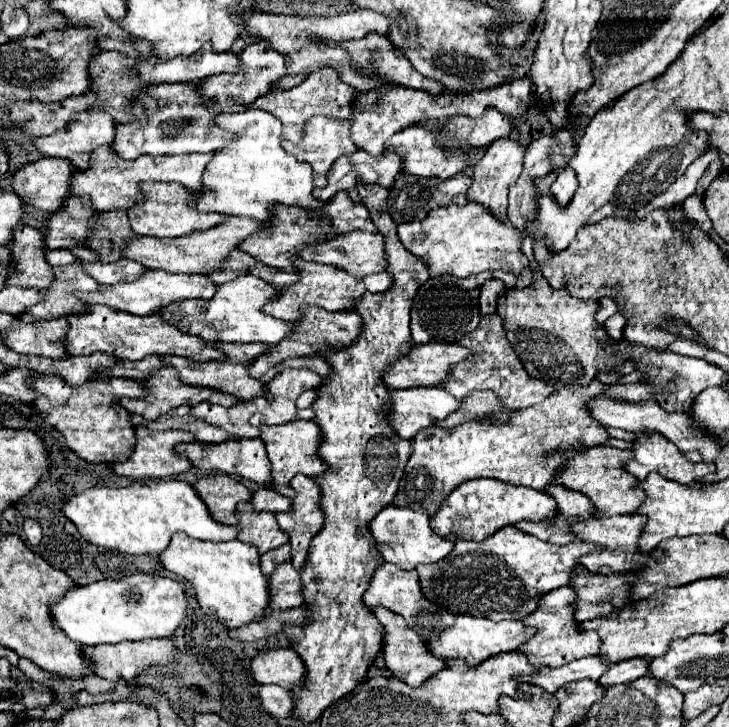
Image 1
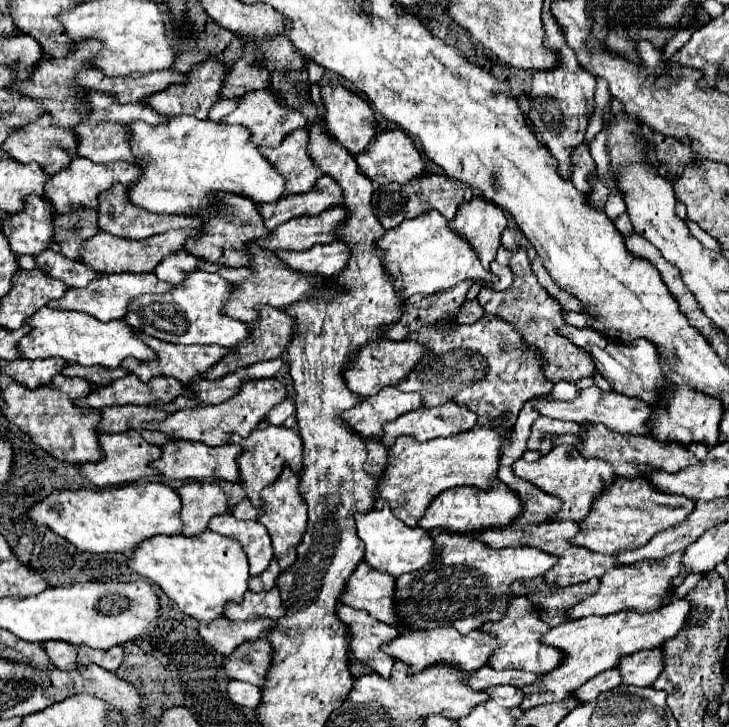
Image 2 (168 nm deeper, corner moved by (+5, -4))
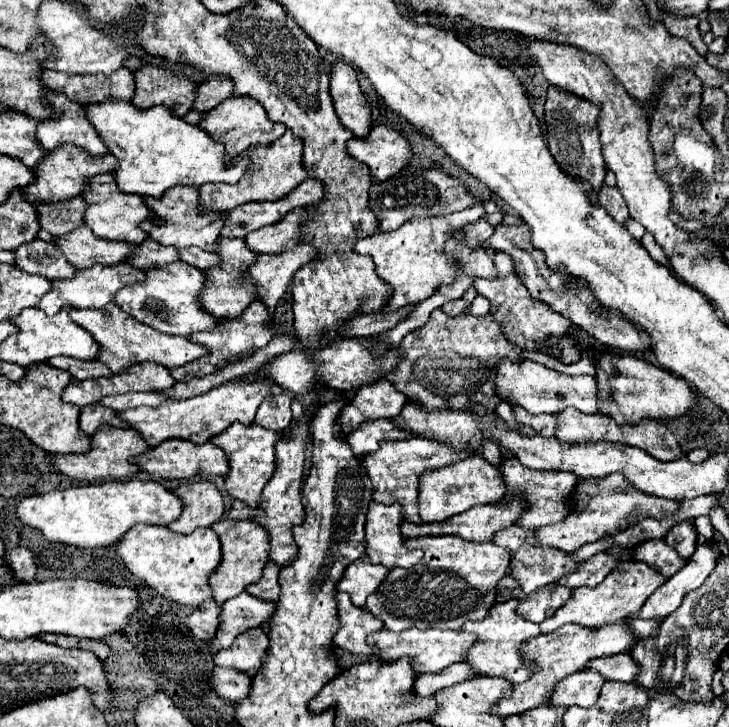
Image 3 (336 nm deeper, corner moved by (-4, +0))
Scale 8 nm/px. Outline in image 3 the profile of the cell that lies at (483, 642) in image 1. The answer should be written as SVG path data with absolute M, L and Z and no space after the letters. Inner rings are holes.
M382 630L378 634L368 636L368 644L376 644L380 648L380 660L398 660L400 656L408 654L414 658L414 668L418 674L424 672L440 672L456 662L462 662L468 650L476 644L476 634L472 632L452 632L452 630L408 630L408 632L390 632Z

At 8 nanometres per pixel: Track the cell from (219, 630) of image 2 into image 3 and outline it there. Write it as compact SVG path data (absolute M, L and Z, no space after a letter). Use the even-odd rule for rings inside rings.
M210 600L208 604L196 608L194 614L188 616L188 620L184 622L188 624L194 636L200 636L202 640L214 640L220 626L220 612L222 612L222 606Z

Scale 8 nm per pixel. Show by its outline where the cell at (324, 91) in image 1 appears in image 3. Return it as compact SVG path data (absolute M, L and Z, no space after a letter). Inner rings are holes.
M234 96L234 98L224 100L214 110L210 110L206 114L206 118L198 126L204 128L206 132L210 132L214 136L214 140L222 140L230 158L246 152L248 148L252 148L256 144L270 144L272 140L280 138L284 134L284 130L286 130L284 124L272 122L268 118L266 110L262 108L262 104L252 100L250 96Z

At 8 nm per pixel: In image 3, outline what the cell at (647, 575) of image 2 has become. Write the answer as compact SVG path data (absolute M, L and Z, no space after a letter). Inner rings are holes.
M636 560L620 562L618 568L612 574L608 574L602 584L594 588L576 588L572 594L572 600L568 600L568 604L564 604L564 608L560 608L556 616L552 616L552 620L544 620L540 628L542 632L552 632L556 626L564 626L568 622L580 624L586 628L598 628L600 624L628 618L630 614L638 614L644 602L648 600L648 596L656 588L660 588L666 580L668 580L666 576L660 576L660 572L652 566L648 568L648 564L642 564Z

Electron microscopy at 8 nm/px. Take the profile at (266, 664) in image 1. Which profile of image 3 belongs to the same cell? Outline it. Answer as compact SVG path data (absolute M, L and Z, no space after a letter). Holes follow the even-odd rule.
M250 628L248 632L240 634L230 648L222 648L214 656L214 662L216 666L234 668L254 678L262 666L266 652L268 652L266 632L262 628Z

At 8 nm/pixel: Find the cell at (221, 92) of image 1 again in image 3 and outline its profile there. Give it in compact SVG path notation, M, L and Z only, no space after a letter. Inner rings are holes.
M148 64L136 70L136 94L132 104L144 110L164 104L172 106L178 116L186 116L194 108L196 90L198 84L192 78Z

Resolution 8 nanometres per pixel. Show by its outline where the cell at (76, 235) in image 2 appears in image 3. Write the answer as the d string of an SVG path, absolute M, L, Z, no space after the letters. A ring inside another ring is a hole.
M80 196L66 200L64 204L36 204L36 210L40 212L42 228L48 230L52 236L64 236L84 224L84 212L86 202Z

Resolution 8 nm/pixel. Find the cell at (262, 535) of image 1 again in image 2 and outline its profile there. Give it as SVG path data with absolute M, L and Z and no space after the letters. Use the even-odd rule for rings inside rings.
M233 514L213 516L209 530L233 538L241 544L243 552L249 558L249 576L259 576L273 558L271 538L263 524L257 520L237 520Z

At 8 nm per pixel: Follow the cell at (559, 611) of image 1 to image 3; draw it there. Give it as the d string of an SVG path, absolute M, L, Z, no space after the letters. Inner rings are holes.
M506 600L502 604L494 604L490 614L480 620L480 622L466 622L462 630L466 632L474 632L478 636L478 642L474 644L474 648L470 648L466 662L476 666L476 672L484 672L484 676L502 676L506 680L510 680L512 684L520 684L524 680L528 680L534 672L538 672L540 668L536 668L536 664L532 664L530 660L524 660L522 656L522 648L524 644L540 634L540 624L530 622L526 618L522 618L516 612L520 600Z

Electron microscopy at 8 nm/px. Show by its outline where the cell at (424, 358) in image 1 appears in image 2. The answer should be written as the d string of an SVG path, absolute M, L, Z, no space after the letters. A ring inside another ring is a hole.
M379 338L373 340L371 344L365 344L359 352L355 352L355 360L351 360L351 368L343 372L343 378L347 380L347 388L351 388L351 392L359 392L359 396L367 398L379 392L379 388L397 386L401 380L405 380L421 356L423 356L423 346L419 346L419 342L413 340L393 342L387 338Z

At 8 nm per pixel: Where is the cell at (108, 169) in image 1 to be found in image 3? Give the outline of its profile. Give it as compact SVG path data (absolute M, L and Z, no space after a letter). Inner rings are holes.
M64 144L56 150L52 150L44 162L38 164L38 168L34 168L36 174L36 184L30 184L28 188L22 188L22 194L26 200L32 202L64 202L70 200L74 196L82 196L88 188L90 188L90 180L96 174L102 172L114 172L118 168L118 160L114 156L94 156L90 158L88 152L76 148L74 144Z

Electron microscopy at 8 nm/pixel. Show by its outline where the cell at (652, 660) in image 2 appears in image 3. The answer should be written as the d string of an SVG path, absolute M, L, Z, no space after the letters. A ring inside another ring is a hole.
M630 652L602 656L600 660L592 660L588 668L604 674L606 680L618 680L618 682L634 682L640 672L640 666L636 664Z

